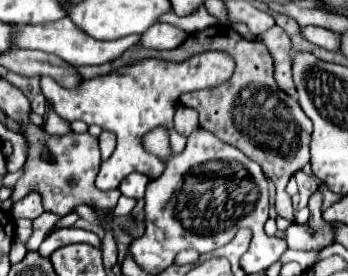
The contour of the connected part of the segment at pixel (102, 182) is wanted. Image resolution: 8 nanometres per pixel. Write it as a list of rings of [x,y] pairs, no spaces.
[[[203,52],[179,64],[145,58],[135,64],[121,66],[119,70],[109,72],[105,76],[81,80],[81,84],[71,90],[59,86],[49,76],[43,76],[41,92],[53,102],[55,112],[63,120],[83,120],[87,124],[97,124],[103,130],[111,130],[117,134],[117,150],[109,160],[101,164],[101,170],[95,179],[98,189],[113,190],[131,172],[141,172],[155,180],[165,170],[165,162],[159,156],[149,154],[141,146],[143,136],[157,126],[165,126],[169,130],[173,152],[181,152],[185,146],[185,138],[181,138],[181,134],[173,130],[173,102],[179,100],[181,92],[192,92],[221,84],[229,78],[229,74],[233,74],[233,58],[229,58],[229,54]]]

